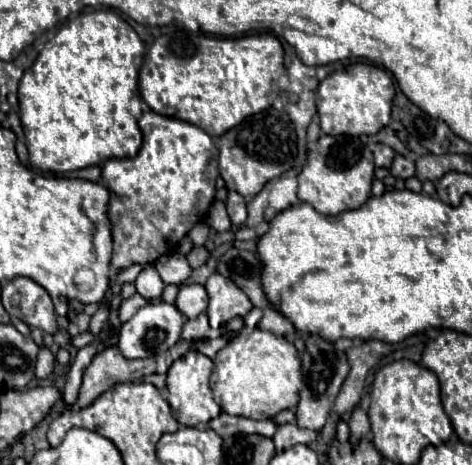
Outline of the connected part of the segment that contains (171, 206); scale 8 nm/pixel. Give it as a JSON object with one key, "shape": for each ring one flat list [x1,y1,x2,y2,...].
{"shape":[[144,111,138,119,140,131,144,135,144,143,134,159,110,159,102,167,102,179,112,193,108,217,112,221,112,237,114,237,114,253,112,267,126,269,134,263,154,263,164,253,172,253,180,239,200,221,206,219,208,209,214,201,216,179,218,179,218,149,208,133,200,127,158,115,154,111]]}

